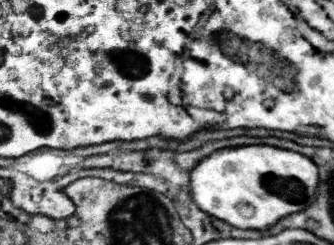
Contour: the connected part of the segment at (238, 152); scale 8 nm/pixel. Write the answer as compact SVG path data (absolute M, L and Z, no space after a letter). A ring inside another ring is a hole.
M242 145L242 147L224 147L208 157L200 159L190 171L190 195L192 201L208 215L218 217L238 229L266 229L274 225L280 217L288 213L296 213L308 205L308 201L316 199L316 165L308 161L308 157L278 149L272 145ZM242 205L248 205L248 211L240 211Z

